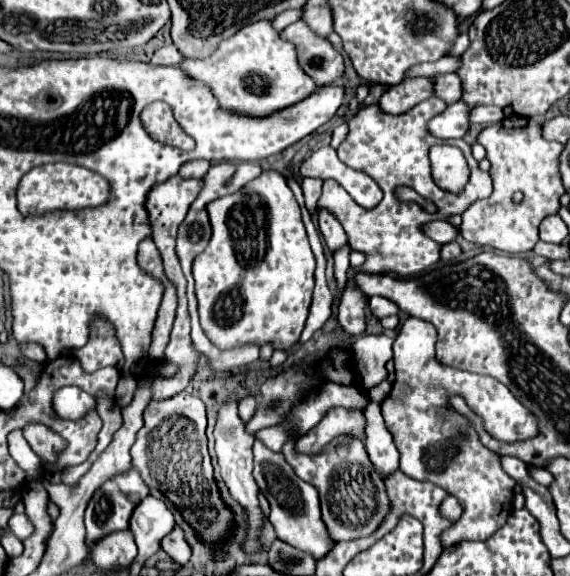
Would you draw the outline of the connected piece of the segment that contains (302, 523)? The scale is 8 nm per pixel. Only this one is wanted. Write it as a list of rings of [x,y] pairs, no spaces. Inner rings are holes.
[[[255,442],[253,446],[253,454],[255,454],[255,482],[261,490],[261,494],[265,494],[265,498],[271,504],[271,514],[269,514],[269,522],[273,524],[277,538],[285,540],[287,544],[301,548],[303,552],[313,554],[317,560],[321,556],[325,556],[325,552],[329,552],[329,548],[333,548],[333,540],[329,540],[329,534],[325,532],[325,524],[321,520],[321,512],[319,512],[319,496],[317,490],[303,482],[293,468],[287,464],[287,460],[283,458],[281,452],[271,452],[269,448],[265,448],[261,442]]]

